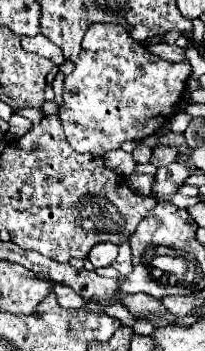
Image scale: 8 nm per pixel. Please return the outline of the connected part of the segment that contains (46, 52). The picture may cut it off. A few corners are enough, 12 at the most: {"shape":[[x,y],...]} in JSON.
{"shape":[[43,34],[23,36],[21,46],[27,52],[63,64],[63,54]]}

